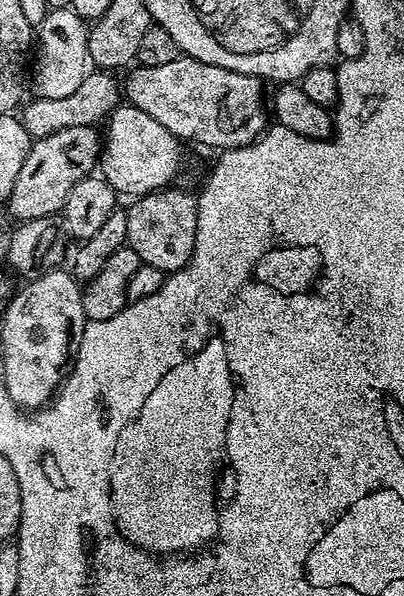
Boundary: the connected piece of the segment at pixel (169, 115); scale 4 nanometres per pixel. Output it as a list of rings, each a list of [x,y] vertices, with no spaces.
[[[180,54],[177,61],[169,61],[165,65],[132,66],[126,75],[126,102],[153,117],[153,121],[165,125],[165,129],[176,135],[180,141],[187,142],[188,139],[189,142],[200,143],[203,147],[219,147],[220,152],[232,151],[235,147],[254,143],[269,126],[269,111],[268,108],[267,111],[263,108],[265,83],[256,75],[221,69],[221,65],[205,65],[205,61],[197,61],[184,54]]]

